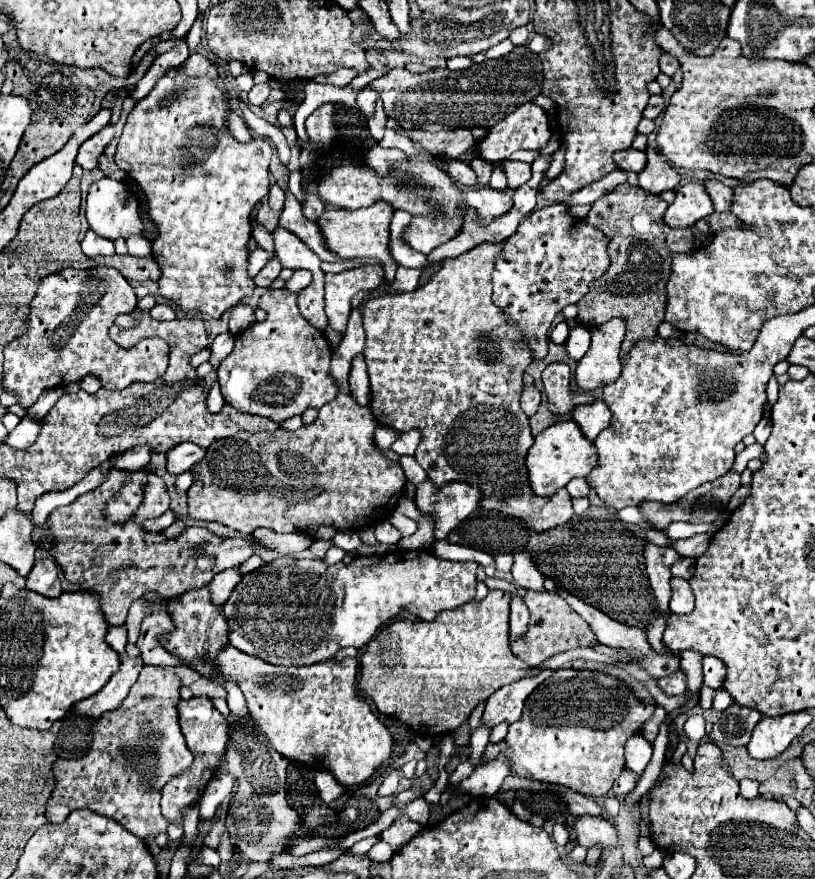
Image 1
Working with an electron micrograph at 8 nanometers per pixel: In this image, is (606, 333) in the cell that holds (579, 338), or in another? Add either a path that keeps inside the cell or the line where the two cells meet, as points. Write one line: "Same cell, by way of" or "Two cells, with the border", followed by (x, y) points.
Two cells, with the border (579, 361), (583, 356), (585, 356), (587, 350), (589, 350), (590, 348), (590, 343), (592, 340), (590, 329)

